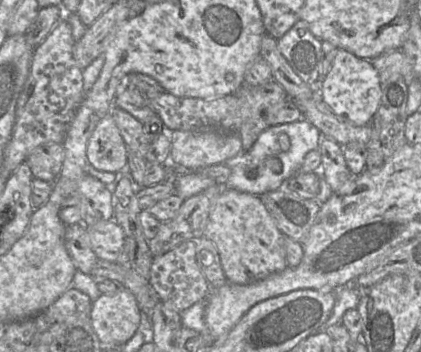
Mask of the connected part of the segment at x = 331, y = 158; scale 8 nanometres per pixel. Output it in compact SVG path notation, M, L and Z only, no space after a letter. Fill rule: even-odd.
M321 133L318 150L321 153L319 176L326 180L333 193L350 194L353 190L355 175L351 173L346 164L343 147Z

